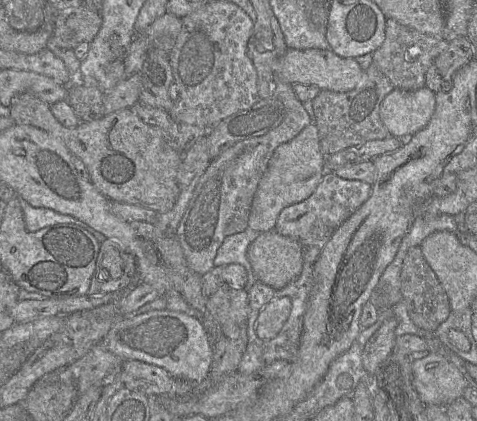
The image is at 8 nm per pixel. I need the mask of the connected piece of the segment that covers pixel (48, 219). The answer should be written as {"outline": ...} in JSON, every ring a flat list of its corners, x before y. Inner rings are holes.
{"outline":[[16,195,20,206,23,211,25,227,28,232,35,232,44,227,61,224,61,223,71,223,76,224,86,231,88,231,94,238,99,242,103,242,106,237,93,229,91,226,85,222,67,214,61,214,50,208,44,207,34,207,25,201,22,197]]}

